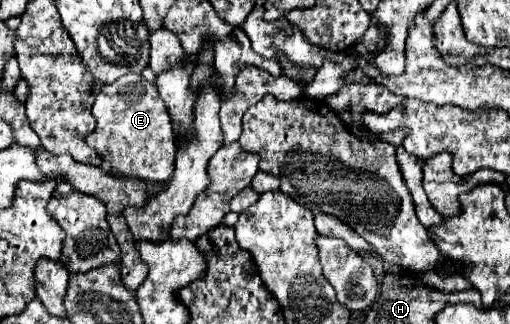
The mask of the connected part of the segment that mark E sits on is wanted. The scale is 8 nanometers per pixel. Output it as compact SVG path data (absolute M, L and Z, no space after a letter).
M128 74L114 84L102 86L94 100L92 114L96 118L96 128L86 136L86 142L110 164L112 174L128 174L150 182L170 180L176 142L168 110L152 82L140 74Z

